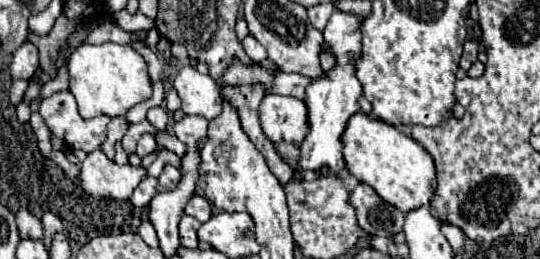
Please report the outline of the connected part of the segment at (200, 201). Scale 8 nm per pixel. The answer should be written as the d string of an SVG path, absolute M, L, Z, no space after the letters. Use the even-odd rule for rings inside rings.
M193 195L185 207L185 215L195 217L199 223L205 223L211 217L211 205L205 197L201 195Z

